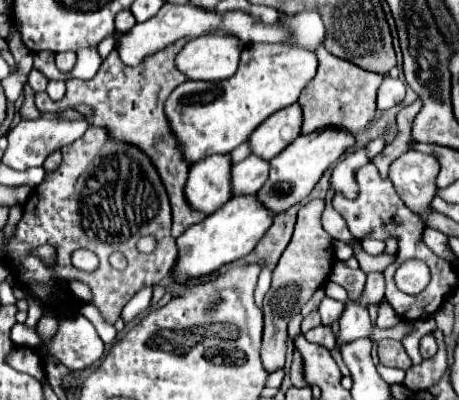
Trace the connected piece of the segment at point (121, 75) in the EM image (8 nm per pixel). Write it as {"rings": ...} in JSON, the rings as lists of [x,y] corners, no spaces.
{"rings":[[[179,39],[177,43],[165,47],[163,51],[147,57],[137,67],[127,67],[119,59],[117,51],[113,49],[93,79],[67,81],[67,93],[59,103],[51,101],[47,93],[35,95],[35,105],[41,113],[65,111],[65,109],[75,107],[79,103],[93,107],[91,125],[107,127],[111,137],[115,137],[119,141],[127,141],[131,145],[137,145],[139,149],[143,149],[149,155],[149,159],[153,161],[153,165],[157,167],[157,171],[165,183],[167,193],[171,195],[171,209],[173,209],[171,235],[175,239],[187,227],[191,227],[207,217],[207,215],[199,215],[199,211],[191,211],[191,207],[187,207],[187,199],[183,199],[183,183],[187,183],[189,167],[187,167],[187,163],[183,163],[183,157],[179,155],[179,143],[175,143],[175,137],[171,135],[171,123],[167,123],[167,115],[163,111],[167,95],[171,95],[171,91],[179,83],[187,81],[187,77],[183,73],[179,73],[175,67],[175,55],[185,47],[185,43],[187,43],[187,39]]]}

